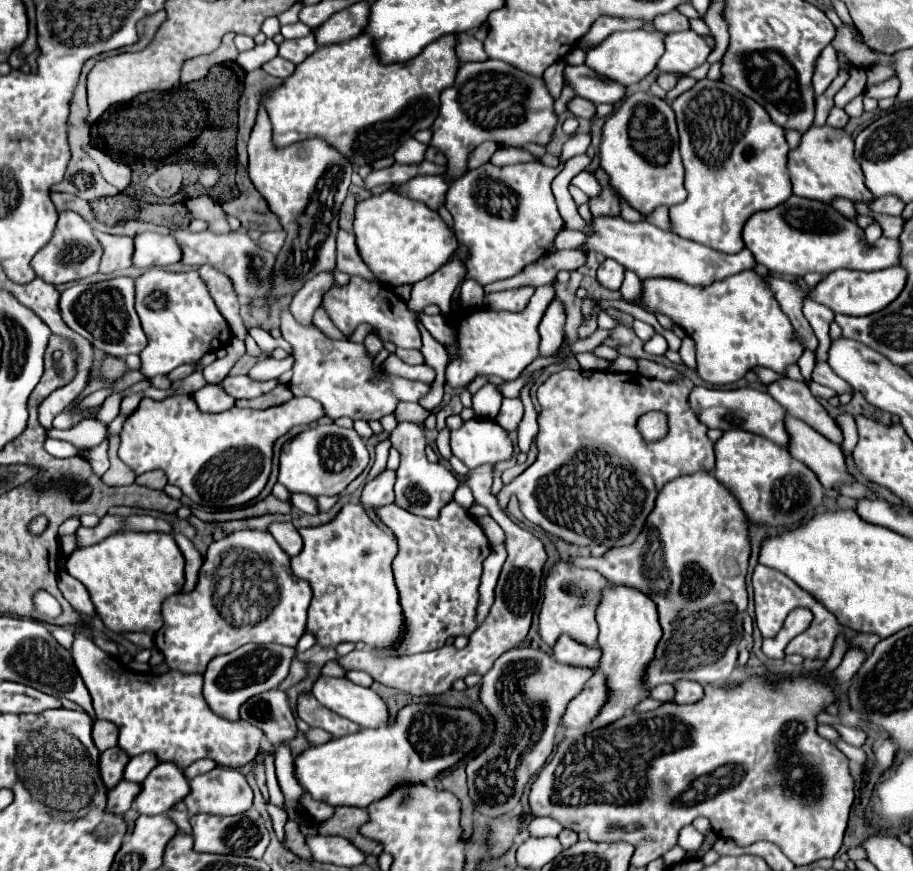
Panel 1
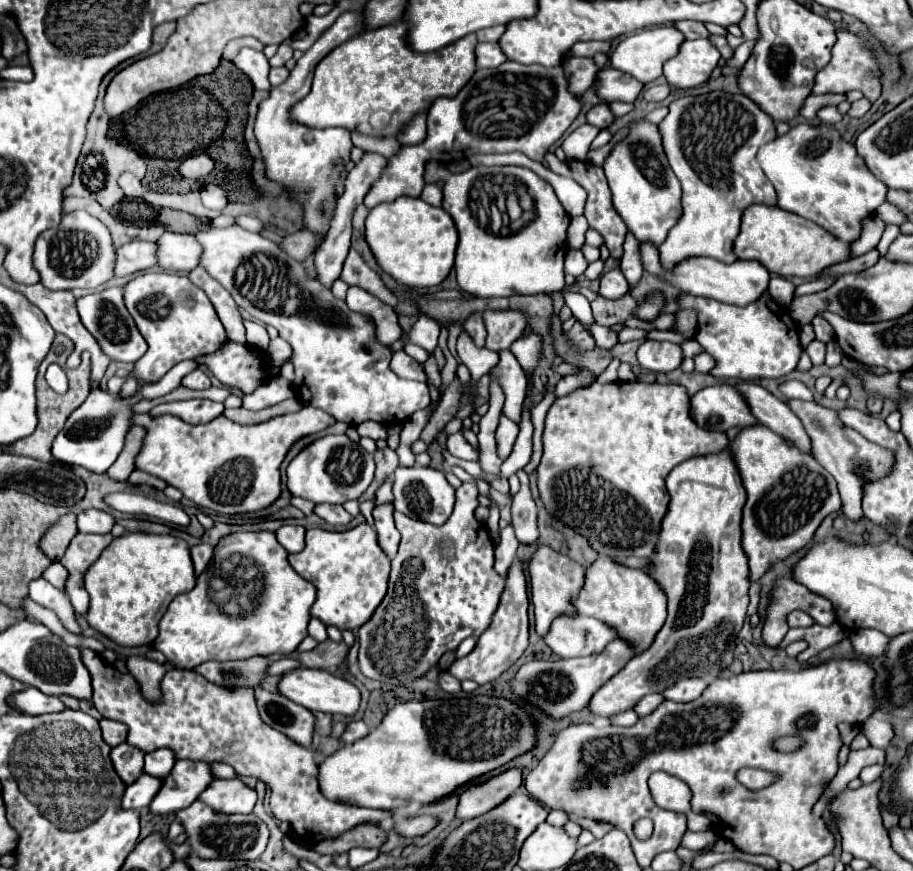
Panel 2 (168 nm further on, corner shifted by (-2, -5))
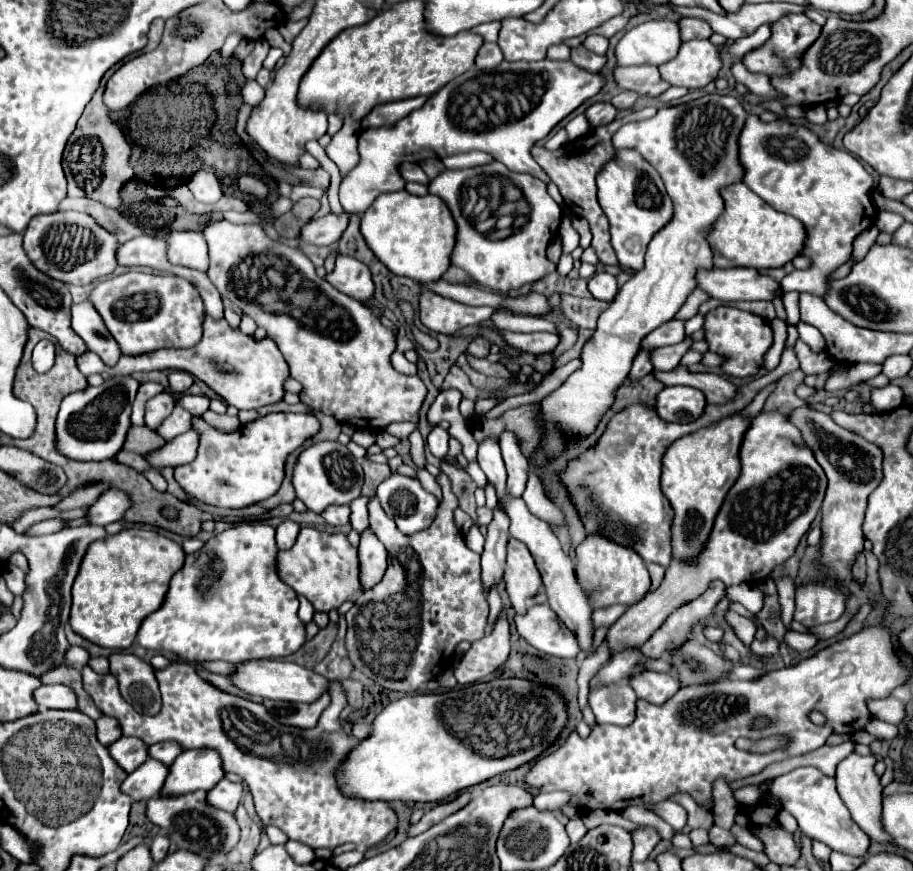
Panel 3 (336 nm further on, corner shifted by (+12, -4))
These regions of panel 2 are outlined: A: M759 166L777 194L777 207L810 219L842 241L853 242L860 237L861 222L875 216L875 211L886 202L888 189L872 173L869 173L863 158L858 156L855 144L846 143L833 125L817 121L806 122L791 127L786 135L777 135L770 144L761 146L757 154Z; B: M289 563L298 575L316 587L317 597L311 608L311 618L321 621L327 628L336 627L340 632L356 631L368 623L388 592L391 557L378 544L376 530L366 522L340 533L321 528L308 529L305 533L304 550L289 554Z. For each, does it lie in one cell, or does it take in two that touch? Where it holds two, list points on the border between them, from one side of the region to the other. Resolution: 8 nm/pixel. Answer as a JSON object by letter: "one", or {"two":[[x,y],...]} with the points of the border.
{"A":"one","B":"one"}

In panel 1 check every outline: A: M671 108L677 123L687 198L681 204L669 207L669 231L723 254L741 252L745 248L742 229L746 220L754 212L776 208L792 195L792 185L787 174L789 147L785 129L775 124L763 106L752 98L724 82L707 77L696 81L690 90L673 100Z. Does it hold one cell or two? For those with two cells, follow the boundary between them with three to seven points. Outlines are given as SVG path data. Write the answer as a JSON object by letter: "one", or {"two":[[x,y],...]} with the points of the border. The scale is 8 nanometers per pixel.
{"A":"one"}

